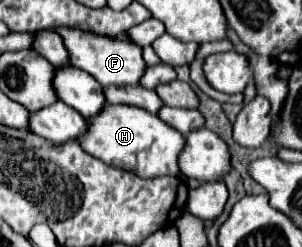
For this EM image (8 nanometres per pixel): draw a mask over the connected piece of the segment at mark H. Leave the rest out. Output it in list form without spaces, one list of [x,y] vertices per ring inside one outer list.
[[[106,104],[98,116],[88,120],[88,124],[90,128],[82,136],[80,146],[94,158],[102,160],[104,164],[134,172],[136,176],[144,180],[160,178],[160,176],[178,176],[180,180],[186,180],[186,176],[180,172],[176,164],[180,152],[186,146],[184,136],[172,130],[168,124],[164,124],[158,116],[152,116],[150,112],[144,112],[142,108]]]

